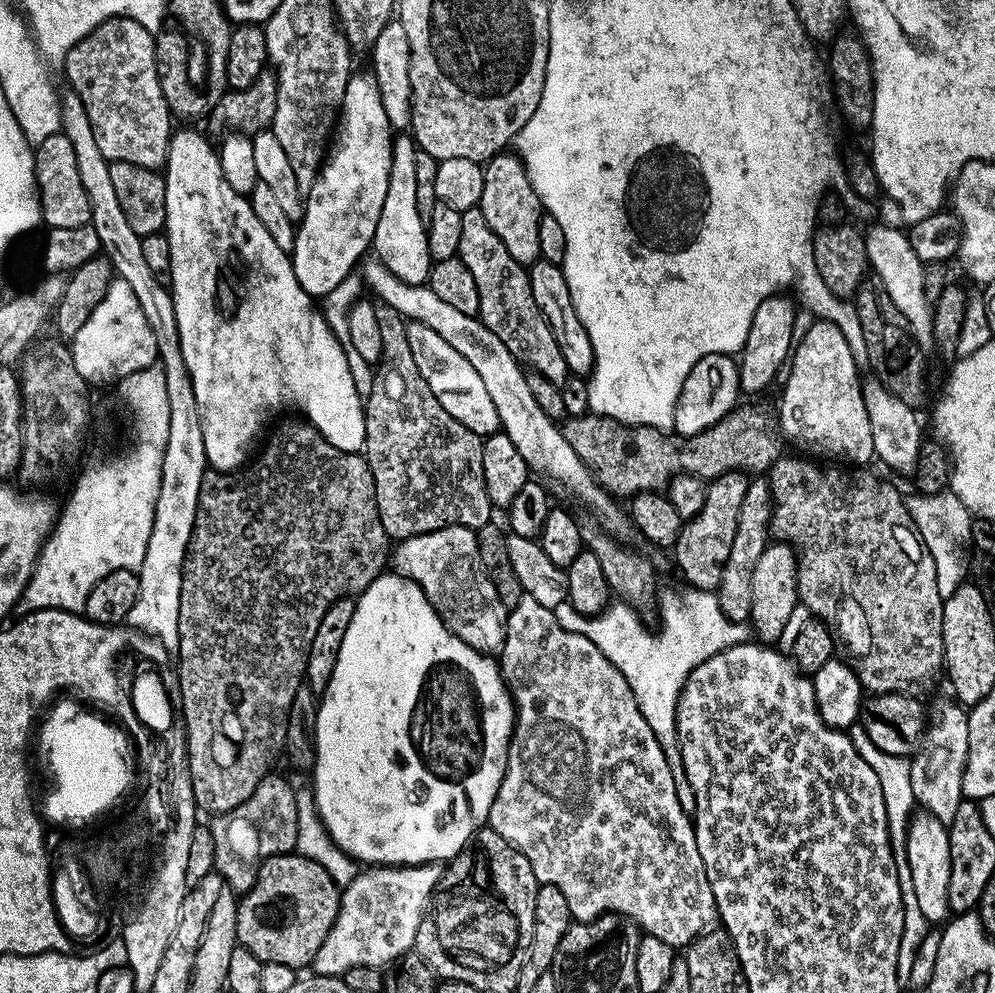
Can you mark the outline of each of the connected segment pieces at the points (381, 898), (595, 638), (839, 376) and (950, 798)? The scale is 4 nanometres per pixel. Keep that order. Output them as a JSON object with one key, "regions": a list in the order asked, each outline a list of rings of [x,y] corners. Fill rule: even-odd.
{"regions":[[[[439,863],[411,866],[368,866],[342,888],[340,909],[326,942],[318,946],[310,965],[318,976],[342,977],[352,967],[385,966],[403,956],[416,943],[418,926],[436,891],[442,868]]],[[[688,590],[685,596],[680,592],[661,591],[659,593],[658,625],[660,624],[660,633],[657,636],[652,632],[647,632],[644,629],[647,628],[645,621],[641,620],[635,610],[623,602],[609,603],[603,611],[595,616],[578,614],[578,610],[574,610],[574,606],[567,602],[559,604],[554,611],[563,628],[574,634],[582,634],[586,638],[590,638],[590,642],[594,642],[594,646],[598,646],[598,650],[602,650],[602,654],[606,654],[606,658],[610,658],[610,662],[614,662],[614,666],[618,666],[622,678],[626,678],[626,682],[638,702],[638,710],[642,710],[642,714],[649,718],[655,718],[655,716],[675,717],[678,698],[685,682],[688,681],[688,675],[714,654],[731,648],[733,644],[745,643],[750,636],[750,628],[747,623],[736,624],[730,618],[726,618],[726,614],[721,613],[722,606],[716,605],[715,595],[699,590]]],[[[813,319],[806,330],[806,338],[794,345],[791,353],[790,367],[787,369],[788,381],[780,396],[778,423],[785,441],[793,440],[813,457],[823,458],[828,462],[843,462],[848,466],[868,466],[868,463],[873,463],[876,454],[874,434],[870,434],[870,418],[866,414],[862,375],[860,376],[862,372],[854,362],[854,345],[848,339],[849,333],[838,330],[834,322]]],[[[947,699],[938,701],[933,708],[931,705],[924,739],[920,741],[920,749],[911,757],[910,766],[910,786],[914,786],[917,805],[946,825],[958,811],[958,802],[965,799],[962,774],[966,770],[966,758],[970,750],[968,712],[955,699]]]]}

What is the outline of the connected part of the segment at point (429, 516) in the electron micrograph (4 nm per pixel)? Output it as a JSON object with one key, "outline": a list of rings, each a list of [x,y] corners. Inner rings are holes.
{"outline":[[[376,300],[374,315],[382,341],[382,354],[373,375],[371,390],[363,403],[366,424],[364,457],[374,478],[376,505],[388,538],[399,542],[418,534],[445,529],[446,526],[466,526],[477,530],[491,523],[494,509],[486,494],[485,474],[482,471],[483,437],[462,426],[440,406],[438,398],[432,394],[416,367],[408,344],[407,323],[398,310]]]}

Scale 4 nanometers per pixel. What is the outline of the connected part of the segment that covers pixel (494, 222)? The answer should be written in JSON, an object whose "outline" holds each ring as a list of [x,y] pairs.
{"outline":[[[505,150],[493,156],[483,165],[484,181],[479,207],[494,234],[502,238],[502,246],[510,250],[514,262],[531,266],[540,259],[538,250],[538,222],[542,215],[542,205],[530,178],[515,151]]]}

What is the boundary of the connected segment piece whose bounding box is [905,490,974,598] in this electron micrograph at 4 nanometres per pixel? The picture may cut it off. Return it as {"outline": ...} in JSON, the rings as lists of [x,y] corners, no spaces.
{"outline":[[[951,490],[939,492],[938,495],[922,496],[911,494],[905,497],[908,513],[916,524],[917,532],[924,538],[924,544],[934,558],[935,569],[938,570],[938,594],[942,598],[954,594],[957,587],[963,583],[964,568],[959,554],[954,551],[958,542],[964,543],[972,535],[973,516],[969,509]]]}

